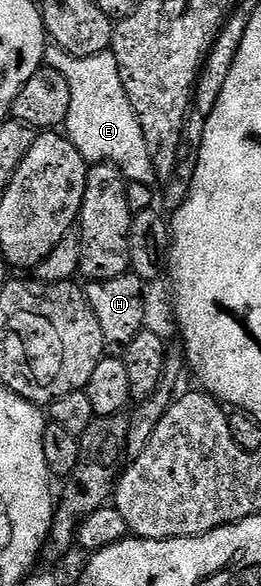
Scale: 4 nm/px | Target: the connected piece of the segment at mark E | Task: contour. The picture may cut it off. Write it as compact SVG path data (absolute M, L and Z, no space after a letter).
M52 45L45 50L44 63L62 73L62 77L66 77L66 85L70 85L66 137L72 142L74 149L82 153L84 160L90 165L113 163L132 185L157 182L158 176L146 149L142 125L138 125L130 97L126 97L126 89L118 73L118 61L112 56L111 50L94 57L76 59L60 47Z

